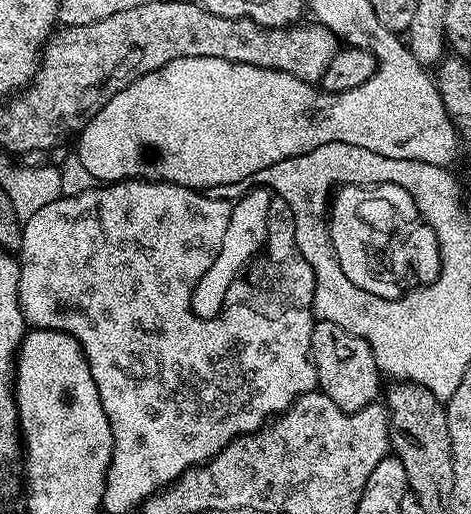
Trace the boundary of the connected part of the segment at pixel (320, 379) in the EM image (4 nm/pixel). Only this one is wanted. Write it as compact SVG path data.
M316 320L310 329L312 346L312 364L316 367L316 383L319 391L325 392L344 412L357 412L373 403L380 392L382 373L376 365L372 347L358 334L350 334L350 330L342 330L342 326L334 326L334 322Z

